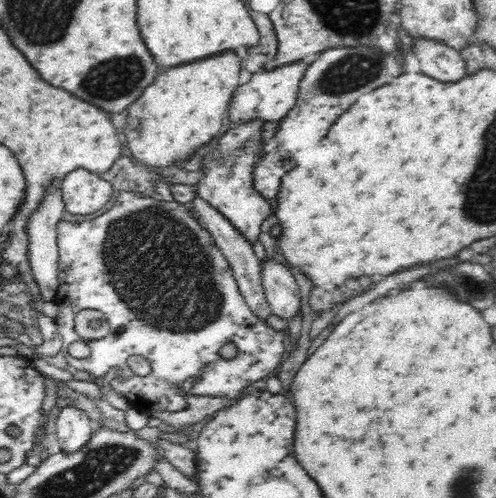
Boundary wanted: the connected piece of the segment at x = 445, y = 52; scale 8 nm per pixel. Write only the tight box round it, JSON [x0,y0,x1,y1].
[412,35,467,81]

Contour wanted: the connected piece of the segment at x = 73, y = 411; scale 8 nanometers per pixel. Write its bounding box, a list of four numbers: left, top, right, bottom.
[56,405,94,451]

